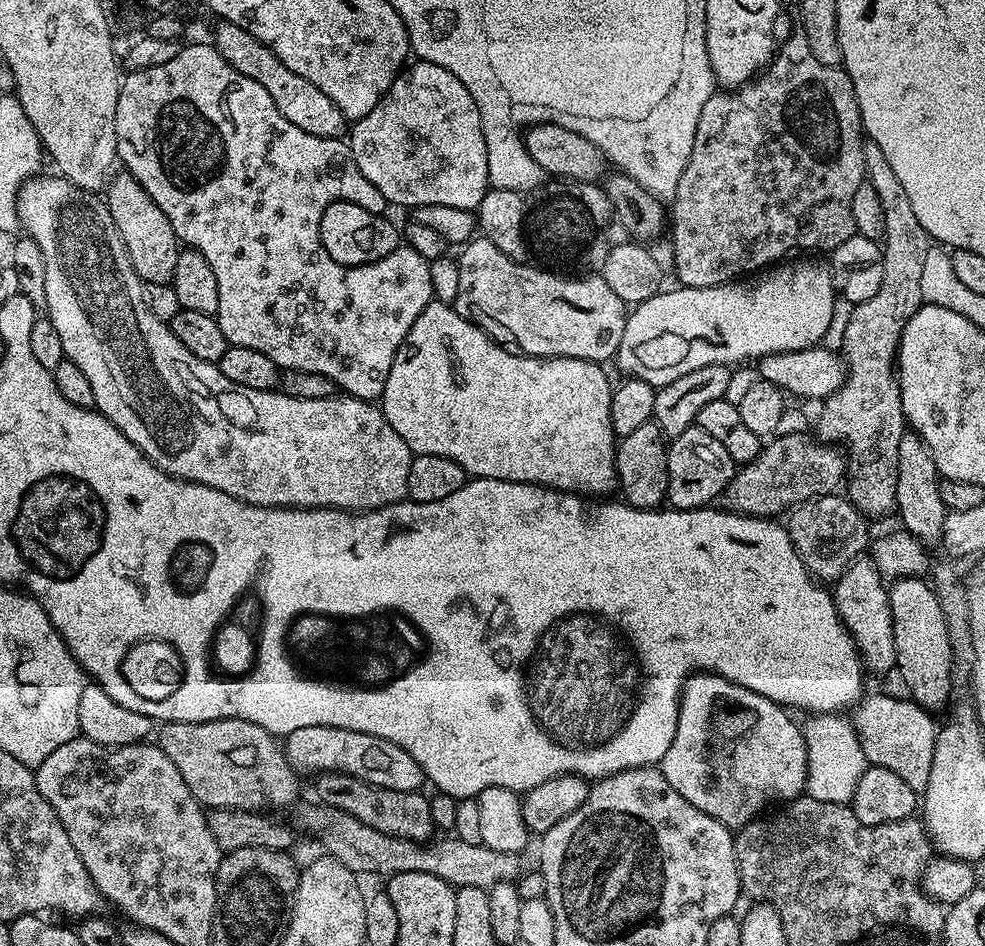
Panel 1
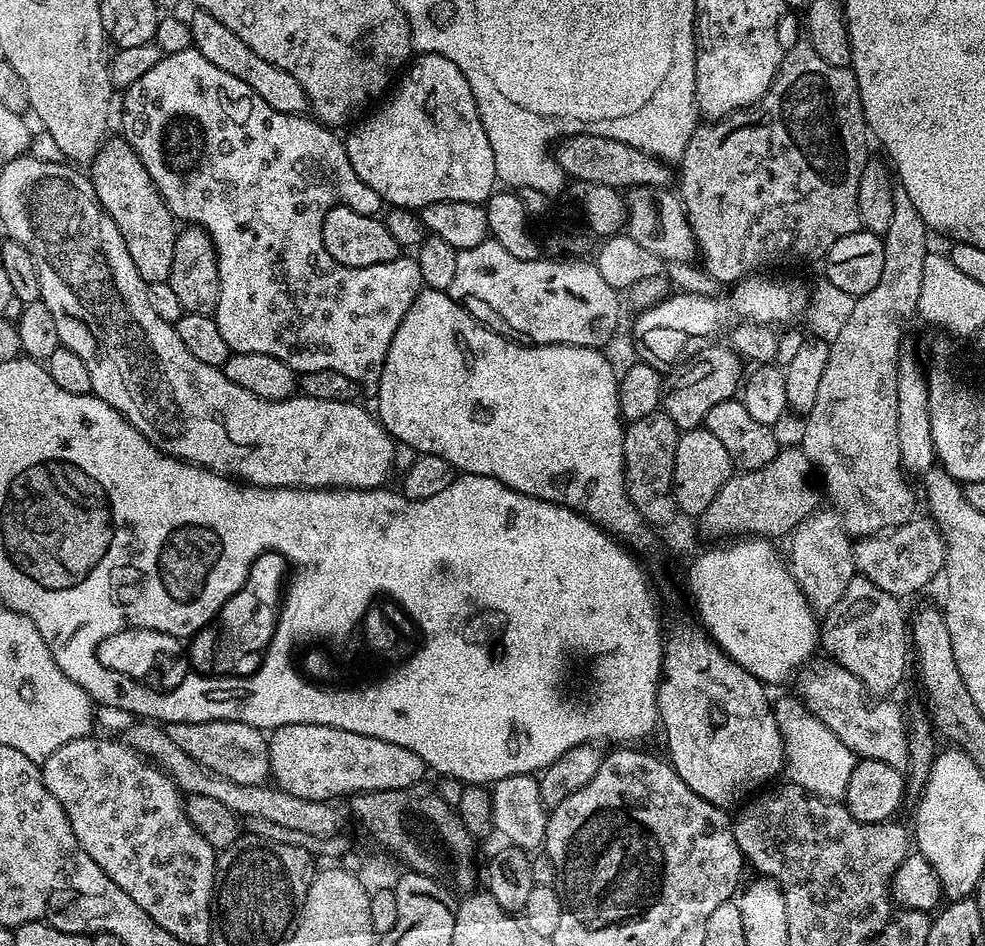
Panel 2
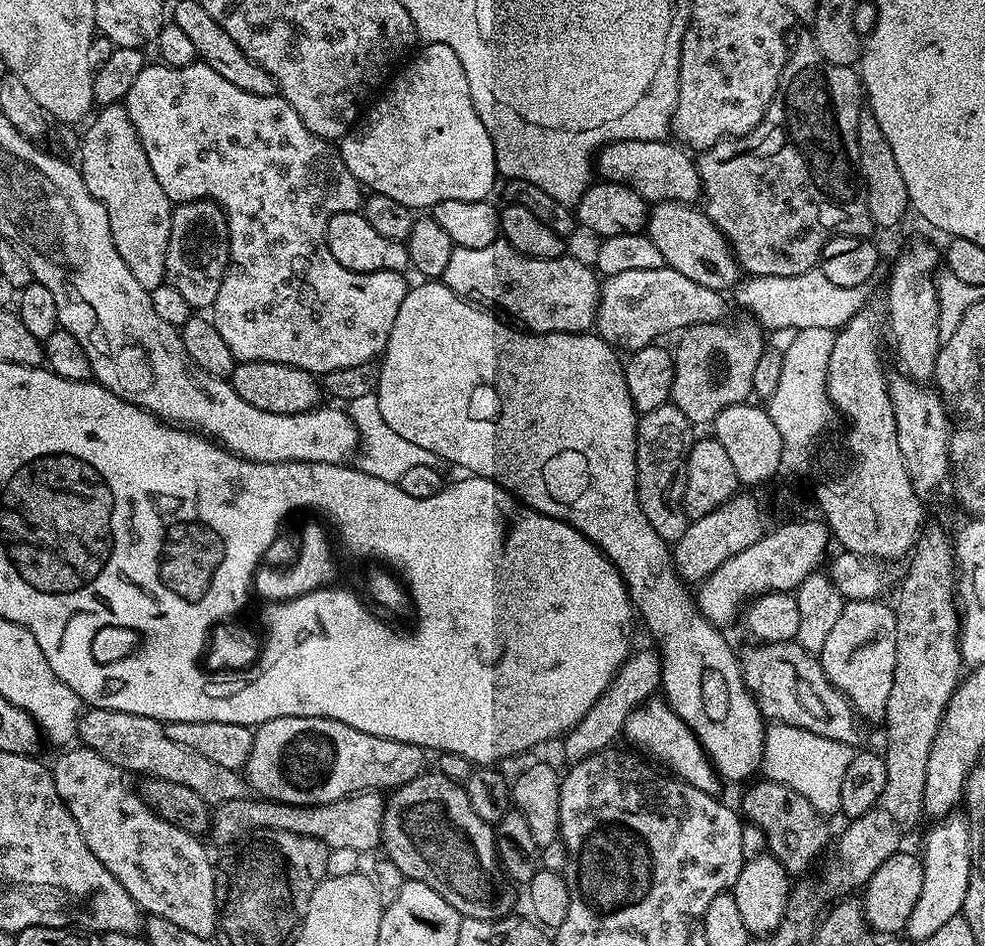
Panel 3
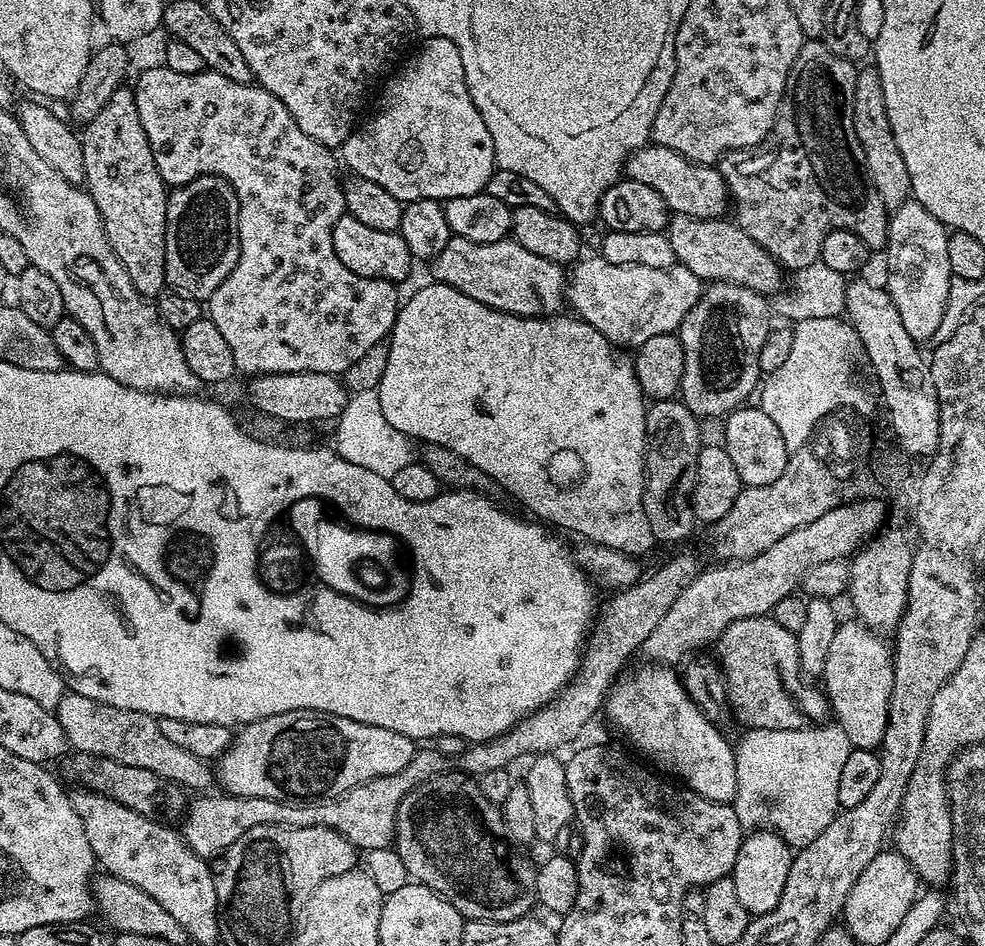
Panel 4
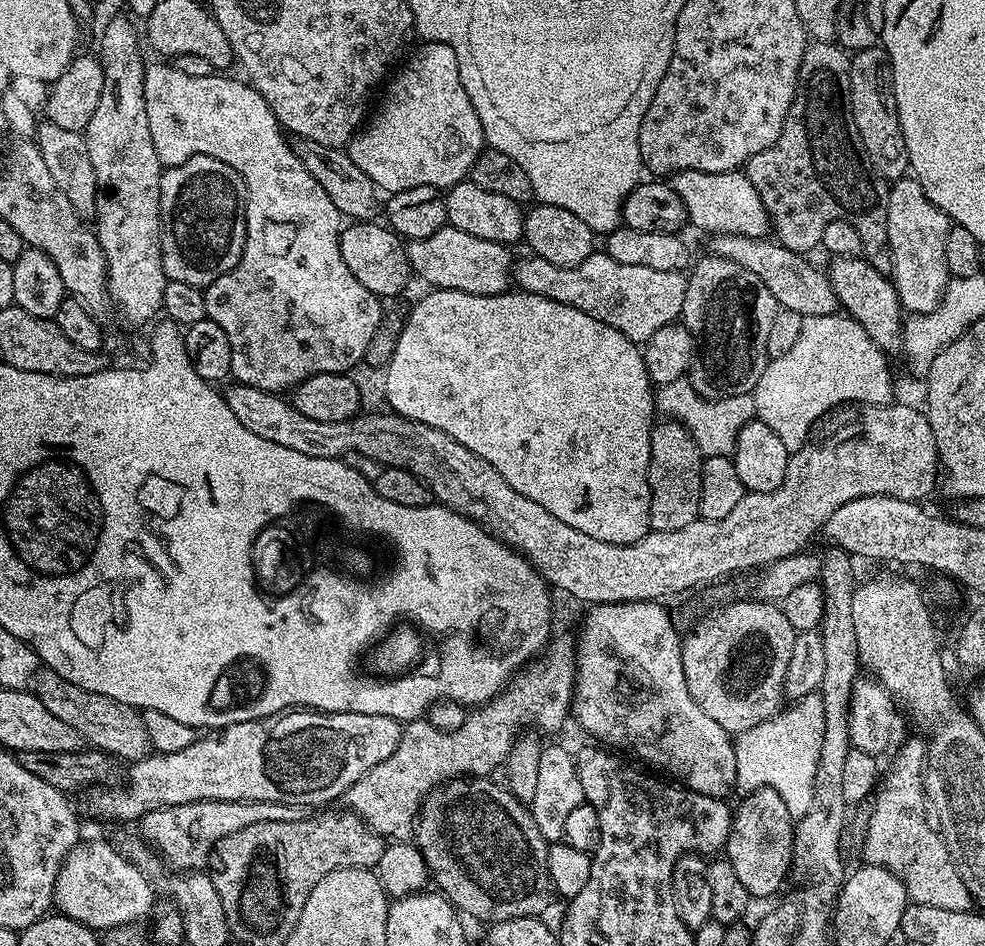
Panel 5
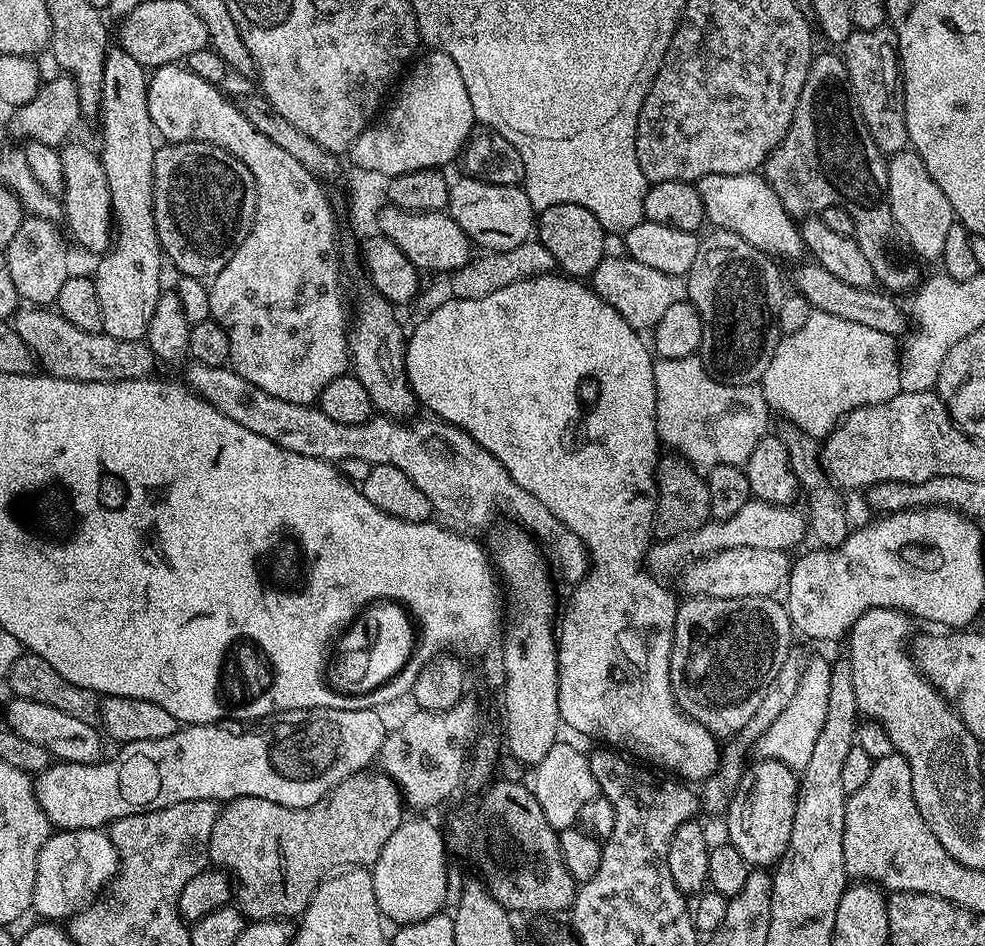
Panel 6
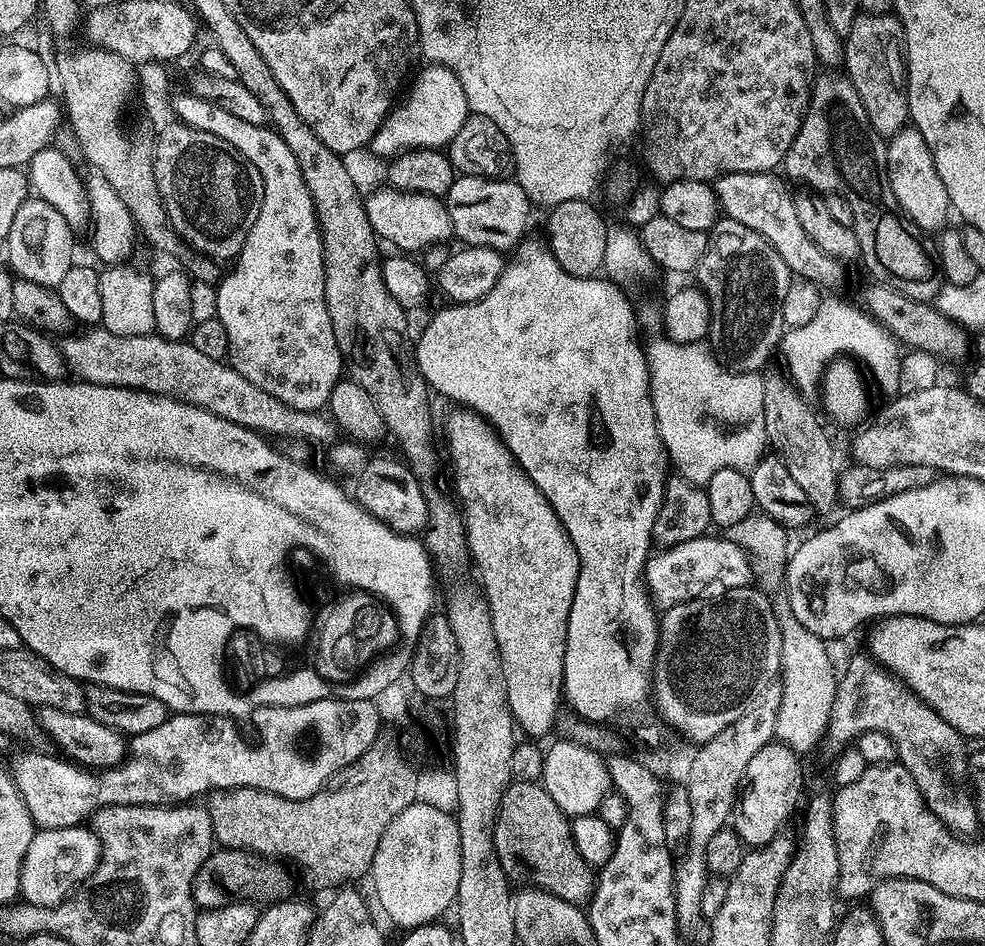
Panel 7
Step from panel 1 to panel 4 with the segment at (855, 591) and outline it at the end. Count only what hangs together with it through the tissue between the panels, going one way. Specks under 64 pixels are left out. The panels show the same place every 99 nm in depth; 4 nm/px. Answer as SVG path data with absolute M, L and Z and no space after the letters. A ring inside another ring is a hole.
M852 618L849 624L841 623L834 634L834 642L830 642L830 654L826 654L826 670L822 677L822 688L828 697L831 713L835 723L846 730L846 738L850 738L853 748L879 749L888 725L890 710L890 694L894 690L894 666L892 665L893 649L883 635Z

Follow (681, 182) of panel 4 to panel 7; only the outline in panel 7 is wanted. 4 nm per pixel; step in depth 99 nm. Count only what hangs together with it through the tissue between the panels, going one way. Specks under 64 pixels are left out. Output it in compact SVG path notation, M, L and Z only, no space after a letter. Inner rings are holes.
M731 172L719 177L714 184L716 197L720 200L721 213L734 222L742 222L742 226L750 226L778 254L782 254L782 262L786 262L789 273L811 284L840 284L844 280L845 265L835 256L822 250L802 230L798 223L798 214L794 211L792 192L772 172ZM844 267L844 268L843 268Z

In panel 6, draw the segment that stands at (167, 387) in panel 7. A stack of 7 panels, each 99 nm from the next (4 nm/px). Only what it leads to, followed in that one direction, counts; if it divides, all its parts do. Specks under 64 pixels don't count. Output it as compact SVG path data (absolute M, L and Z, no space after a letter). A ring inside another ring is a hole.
M24 306L15 313L14 327L18 338L26 342L26 346L35 356L37 365L47 375L57 376L63 380L78 382L114 382L115 380L146 380L153 375L158 365L158 357L144 340L123 340L108 336L104 331L87 332L78 330L74 322L66 322L60 313L48 306ZM195 362L189 363L189 368L182 375L183 383L187 384L193 392L198 393L214 410L226 414L226 418L234 418L238 426L246 426L246 430L254 430L254 434L262 434L270 442L290 450L294 454L302 454L306 458L318 458L329 462L339 462L346 458L362 458L368 464L385 464L386 466L398 466L422 494L430 502L433 513L445 516L448 520L461 520L468 528L491 529L497 523L496 515L509 516L509 521L515 522L523 528L537 544L540 545L549 565L554 569L555 575L564 580L579 582L588 575L590 561L588 551L584 543L576 534L571 532L566 525L558 522L534 494L522 490L514 478L500 465L498 458L494 458L481 444L474 442L466 432L455 428L439 418L427 418L428 420L413 419L411 422L401 422L379 414L364 424L343 424L334 422L334 418L326 418L326 414L318 406L311 404L295 404L294 402L282 402L282 398L274 398L274 394L266 394L266 390L258 390L254 382L246 382L231 367L215 368L214 366L202 366Z

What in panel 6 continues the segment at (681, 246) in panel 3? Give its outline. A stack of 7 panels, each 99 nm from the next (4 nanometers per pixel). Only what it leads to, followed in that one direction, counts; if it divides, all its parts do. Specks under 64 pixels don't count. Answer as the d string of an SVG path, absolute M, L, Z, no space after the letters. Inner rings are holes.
M807 263L799 265L801 268L793 274L792 280L796 283L795 291L806 298L813 310L834 314L836 318L846 318L846 322L858 322L858 326L870 326L870 330L882 330L882 334L890 334L893 338L903 337L909 331L909 317L906 312L904 317L903 310L892 301L895 299L887 291L876 292L875 287L850 286L848 282L842 282L842 278L834 278L834 274L830 274L830 270L826 270L821 264Z

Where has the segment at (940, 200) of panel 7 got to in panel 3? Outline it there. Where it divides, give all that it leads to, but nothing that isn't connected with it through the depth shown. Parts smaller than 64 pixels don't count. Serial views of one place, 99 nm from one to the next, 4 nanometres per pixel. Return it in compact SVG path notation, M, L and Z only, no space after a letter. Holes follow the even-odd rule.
M916 240L897 262L888 282L888 324L896 343L896 356L905 373L917 382L928 382L936 371L936 353L942 343L938 334L938 290L935 279L942 264L939 247Z

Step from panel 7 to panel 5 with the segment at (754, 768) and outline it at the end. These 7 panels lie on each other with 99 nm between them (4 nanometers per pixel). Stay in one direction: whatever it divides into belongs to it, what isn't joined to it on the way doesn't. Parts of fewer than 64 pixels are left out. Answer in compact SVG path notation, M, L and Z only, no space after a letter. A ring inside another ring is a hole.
M760 788L758 791L749 792L743 797L744 801L740 805L735 805L732 814L732 829L728 835L728 842L726 845L726 858L730 862L730 866L734 866L734 874L738 874L738 882L742 882L742 886L746 886L749 897L756 898L756 896L772 896L784 884L784 879L789 879L790 869L792 867L792 834L794 831L794 817L786 810L786 804L782 802L782 798L776 792L765 788Z

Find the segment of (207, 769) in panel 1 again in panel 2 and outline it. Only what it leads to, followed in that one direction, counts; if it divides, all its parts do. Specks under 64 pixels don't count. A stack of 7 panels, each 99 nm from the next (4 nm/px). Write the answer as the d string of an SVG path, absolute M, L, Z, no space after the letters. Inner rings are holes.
M211 720L210 722L198 722L197 724L187 724L186 722L169 724L166 731L170 738L174 738L174 742L178 742L178 746L182 746L182 750L186 750L186 754L190 754L190 758L194 758L203 768L208 769L208 771L218 774L222 778L230 778L230 782L262 784L269 779L269 737L261 729L250 726L249 724L243 724L237 720Z

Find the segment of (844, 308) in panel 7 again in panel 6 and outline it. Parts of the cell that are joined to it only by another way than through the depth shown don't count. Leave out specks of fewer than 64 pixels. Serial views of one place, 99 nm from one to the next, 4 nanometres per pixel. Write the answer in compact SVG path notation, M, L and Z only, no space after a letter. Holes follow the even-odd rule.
M813 310L802 330L777 343L759 385L775 415L785 416L793 429L810 437L824 438L852 409L881 404L901 392L899 358L897 341L890 334Z

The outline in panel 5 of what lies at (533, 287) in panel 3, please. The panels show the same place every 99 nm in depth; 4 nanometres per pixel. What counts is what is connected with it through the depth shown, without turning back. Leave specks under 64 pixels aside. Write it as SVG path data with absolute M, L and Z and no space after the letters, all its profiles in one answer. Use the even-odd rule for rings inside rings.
M445 226L430 234L430 238L407 241L406 247L413 273L417 277L420 275L429 289L445 288L475 296L497 296L509 291L513 283L514 257L508 253L511 251L498 242L474 238L474 234L466 234L466 230Z

